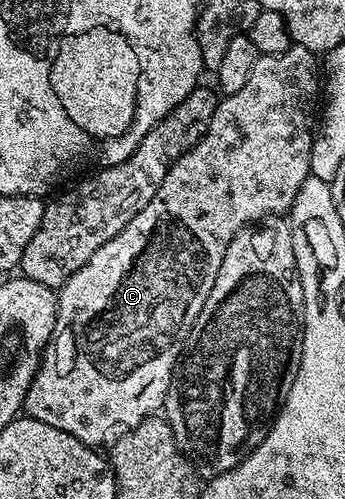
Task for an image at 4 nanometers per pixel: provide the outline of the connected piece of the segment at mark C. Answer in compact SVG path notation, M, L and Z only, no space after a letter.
M293 44L282 54L262 56L254 62L254 71L242 90L227 93L217 103L214 118L210 118L210 126L206 134L188 152L184 152L170 166L166 178L162 178L162 186L158 186L158 194L130 218L130 222L117 236L110 238L106 246L94 250L94 258L82 270L78 270L58 289L56 304L56 329L44 349L44 358L36 371L34 382L24 399L23 411L31 419L46 422L46 426L54 426L54 430L62 430L78 442L89 446L100 446L100 443L115 430L134 429L148 417L155 417L164 407L168 399L168 387L172 384L172 373L188 343L188 335L192 333L198 314L202 314L202 306L206 306L206 298L210 298L210 286L214 286L214 278L218 278L218 266L222 266L222 258L226 258L226 246L253 222L265 218L280 218L291 213L292 204L298 198L298 190L310 175L310 152L314 133L318 128L318 109L322 104L322 68L318 63L317 53L303 48L301 44Z

